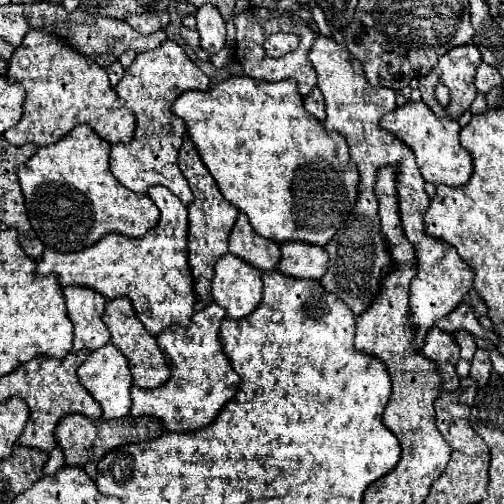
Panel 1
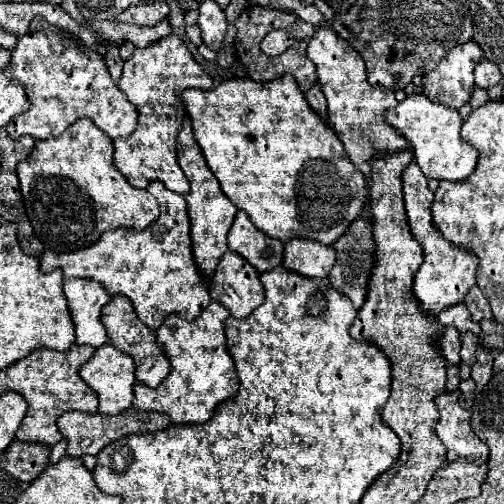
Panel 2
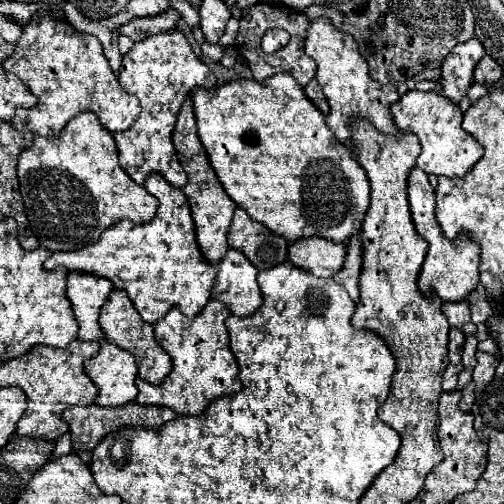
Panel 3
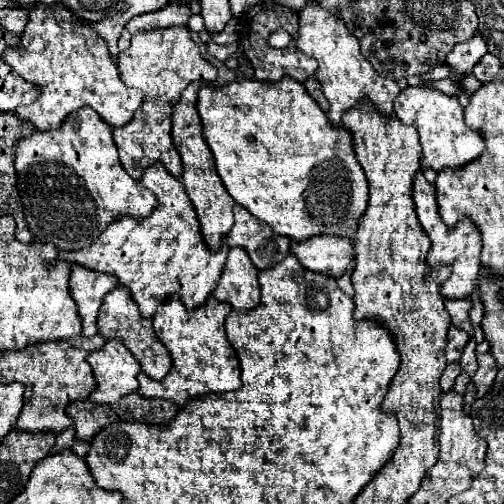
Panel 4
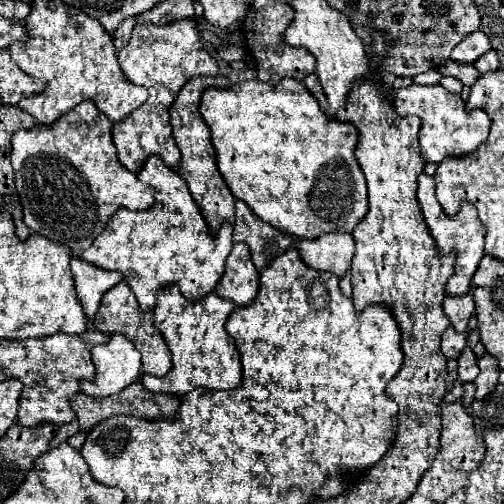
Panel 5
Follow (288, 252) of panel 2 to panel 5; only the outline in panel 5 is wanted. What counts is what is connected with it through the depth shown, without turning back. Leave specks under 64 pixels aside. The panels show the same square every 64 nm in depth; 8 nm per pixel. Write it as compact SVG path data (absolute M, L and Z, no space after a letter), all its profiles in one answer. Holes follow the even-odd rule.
M324 234L312 240L296 242L296 248L310 268L332 272L342 278L350 266L354 252L354 238L350 234Z

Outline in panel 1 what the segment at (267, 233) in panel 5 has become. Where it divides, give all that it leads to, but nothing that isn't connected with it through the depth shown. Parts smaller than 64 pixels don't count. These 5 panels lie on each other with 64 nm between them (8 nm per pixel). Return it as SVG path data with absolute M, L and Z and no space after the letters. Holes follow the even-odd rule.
M244 214L238 216L230 232L230 254L252 264L262 272L270 272L280 262L280 244L258 236Z

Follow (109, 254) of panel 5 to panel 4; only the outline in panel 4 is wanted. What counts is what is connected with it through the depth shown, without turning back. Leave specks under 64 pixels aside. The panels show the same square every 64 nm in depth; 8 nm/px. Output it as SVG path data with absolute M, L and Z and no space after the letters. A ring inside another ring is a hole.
M152 164L148 170L144 170L142 184L158 198L158 206L148 218L136 220L120 216L88 248L60 252L58 260L116 276L118 282L130 290L144 318L154 318L158 304L170 296L178 296L188 310L198 308L216 288L228 256L228 246L224 244L220 252L208 250L200 234L194 206L186 196L184 186L180 180L164 172L160 164Z

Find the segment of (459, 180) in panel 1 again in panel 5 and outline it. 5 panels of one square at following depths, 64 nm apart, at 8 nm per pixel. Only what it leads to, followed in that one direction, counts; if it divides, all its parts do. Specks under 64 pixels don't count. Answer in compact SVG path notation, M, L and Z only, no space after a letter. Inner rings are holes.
M412 84L408 88L396 90L396 96L392 100L394 110L398 116L418 116L422 120L420 126L420 148L422 148L422 160L440 164L446 158L460 158L468 156L470 152L476 152L480 144L488 138L490 120L484 116L482 110L466 110L466 104L462 102L460 94L452 94L444 90L440 84L434 86L420 86Z

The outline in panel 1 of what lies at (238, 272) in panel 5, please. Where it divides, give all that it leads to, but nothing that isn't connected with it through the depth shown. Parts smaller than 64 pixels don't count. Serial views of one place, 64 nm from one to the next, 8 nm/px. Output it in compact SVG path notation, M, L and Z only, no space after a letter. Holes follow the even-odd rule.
M222 256L212 276L212 302L226 310L228 318L240 320L254 312L262 300L262 272L236 256Z

